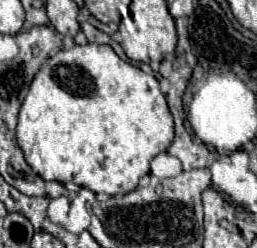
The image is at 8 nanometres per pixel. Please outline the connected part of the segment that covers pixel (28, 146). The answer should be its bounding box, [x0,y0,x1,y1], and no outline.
[17,43,175,195]

